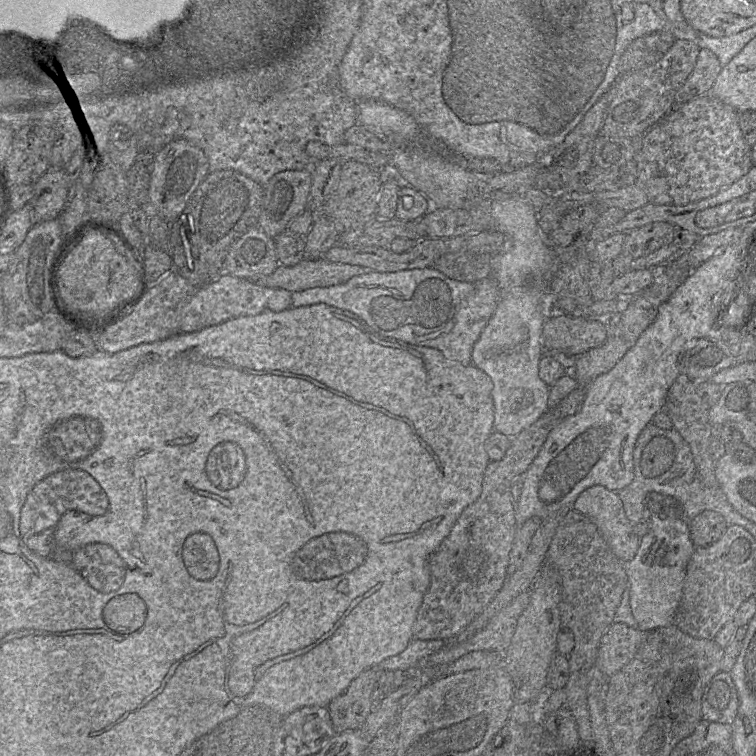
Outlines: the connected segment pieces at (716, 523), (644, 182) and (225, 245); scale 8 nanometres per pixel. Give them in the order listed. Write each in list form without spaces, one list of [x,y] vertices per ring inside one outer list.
[[[704,510],[698,514],[690,523],[690,539],[695,548],[707,547],[718,541],[728,524],[724,518],[717,512]]]
[[[710,93],[696,97],[680,106],[670,110],[665,117],[644,133],[642,144],[637,153],[637,175],[636,183],[643,189],[648,197],[649,203],[657,205],[686,205],[691,202],[700,201],[717,194],[722,189],[730,186],[742,176],[747,174],[753,166],[751,158],[752,146],[744,140],[739,124],[739,113],[731,106],[725,104],[720,99]]]
[[[222,170],[210,172],[205,180],[199,185],[197,190],[189,200],[185,210],[182,214],[170,224],[170,237],[168,241],[168,253],[172,259],[172,271],[177,272],[181,277],[187,280],[193,286],[205,286],[211,284],[221,277],[226,276],[225,274],[225,258],[230,248],[251,228],[258,226],[258,219],[264,206],[264,187],[252,180],[251,178],[236,172],[234,170]]]

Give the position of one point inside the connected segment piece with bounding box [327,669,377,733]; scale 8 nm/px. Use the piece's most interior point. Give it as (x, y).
(349, 710)

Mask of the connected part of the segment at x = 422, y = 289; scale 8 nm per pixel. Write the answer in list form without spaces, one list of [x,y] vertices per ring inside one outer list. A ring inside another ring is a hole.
[[[422,268],[397,272],[371,271],[354,276],[342,284],[293,292],[290,307],[325,303],[347,310],[363,320],[380,337],[401,340],[417,346],[435,348],[447,359],[468,366],[471,365],[473,346],[494,314],[498,298],[498,284],[491,276],[478,282],[468,283],[451,279],[434,268]]]

